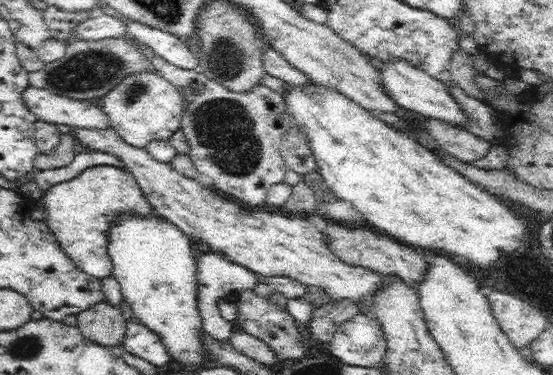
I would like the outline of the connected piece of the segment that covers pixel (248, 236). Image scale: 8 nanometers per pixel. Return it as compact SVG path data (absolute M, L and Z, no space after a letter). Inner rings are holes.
M75 127L71 132L77 143L91 151L97 150L117 156L123 167L134 175L156 216L173 223L192 240L204 241L213 251L223 254L235 264L261 276L290 277L307 286L320 287L333 300L352 299L359 304L361 310L365 303L371 303L375 291L383 283L387 283L382 273L341 261L329 250L325 232L319 231L305 218L243 209L213 187L203 186L175 171L169 163L157 161L146 148L129 145L112 127Z

